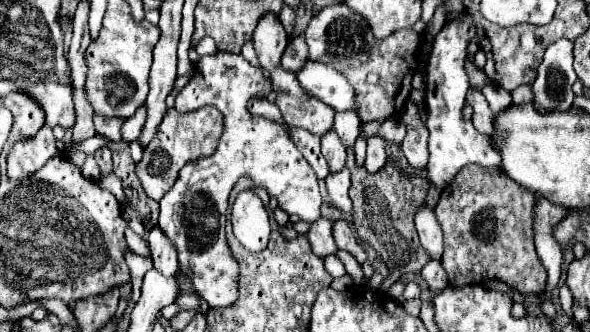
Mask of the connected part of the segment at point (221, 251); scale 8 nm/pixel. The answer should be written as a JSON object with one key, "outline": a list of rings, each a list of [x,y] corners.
{"outline":[[[216,53],[214,57],[202,57],[200,63],[194,69],[194,79],[176,95],[174,109],[180,113],[189,113],[204,107],[204,105],[214,105],[222,115],[224,115],[224,133],[220,137],[218,149],[214,157],[204,157],[200,161],[188,163],[182,171],[180,177],[176,179],[174,187],[160,199],[160,229],[162,233],[172,241],[172,245],[178,251],[178,275],[184,273],[190,277],[192,291],[198,293],[208,307],[232,307],[238,301],[238,261],[234,259],[228,241],[226,241],[226,205],[228,205],[228,195],[238,181],[238,177],[246,175],[254,181],[256,187],[266,187],[270,197],[278,199],[278,207],[284,209],[292,219],[302,219],[302,221],[316,221],[320,217],[320,189],[318,189],[318,179],[312,173],[312,167],[304,157],[300,157],[300,151],[296,149],[288,129],[272,119],[266,117],[254,117],[248,113],[246,103],[256,97],[256,95],[268,95],[270,81],[264,79],[262,69],[252,67],[242,55],[236,53]]]}

